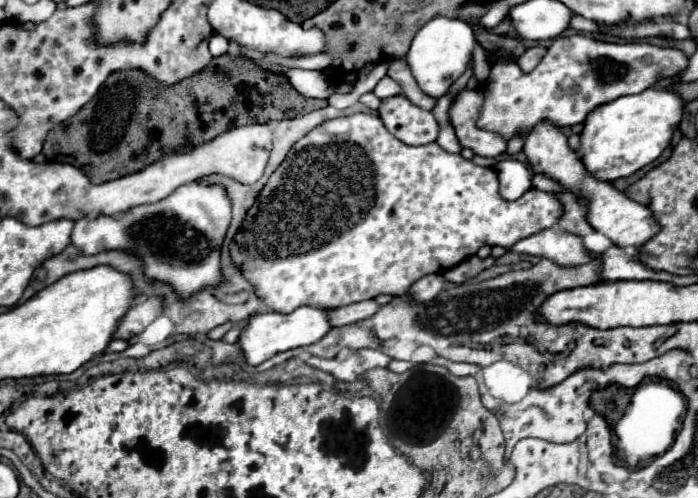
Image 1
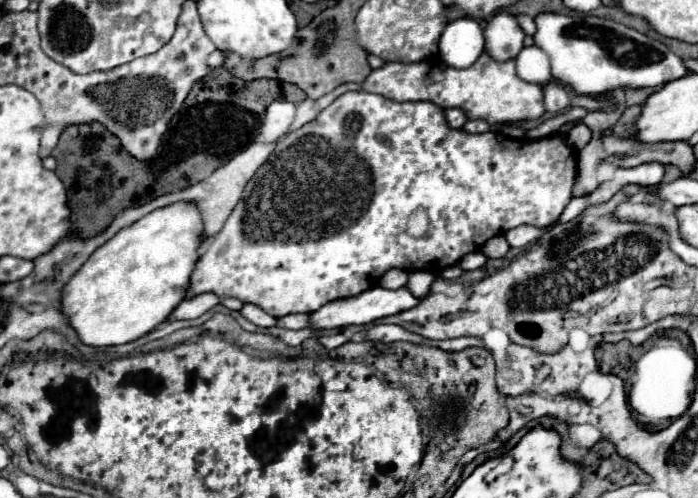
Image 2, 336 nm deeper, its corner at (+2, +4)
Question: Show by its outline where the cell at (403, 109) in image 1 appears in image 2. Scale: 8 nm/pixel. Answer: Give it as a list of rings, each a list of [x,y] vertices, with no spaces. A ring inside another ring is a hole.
[[[445,109],[443,113],[445,113],[447,125],[449,125],[451,129],[461,129],[463,123],[467,121],[467,117],[465,117],[465,113],[463,113],[461,109]]]

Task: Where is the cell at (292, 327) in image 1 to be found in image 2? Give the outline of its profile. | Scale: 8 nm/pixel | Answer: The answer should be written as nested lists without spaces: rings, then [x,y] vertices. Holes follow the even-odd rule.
[[[371,287],[355,297],[347,297],[347,299],[335,299],[327,305],[323,305],[319,311],[313,311],[309,315],[309,327],[315,331],[321,329],[337,329],[337,327],[347,327],[347,325],[365,325],[371,321],[377,321],[381,317],[387,315],[397,315],[401,311],[407,311],[411,307],[415,307],[419,303],[417,297],[413,297],[405,287],[397,289],[397,291],[389,291],[383,287]]]

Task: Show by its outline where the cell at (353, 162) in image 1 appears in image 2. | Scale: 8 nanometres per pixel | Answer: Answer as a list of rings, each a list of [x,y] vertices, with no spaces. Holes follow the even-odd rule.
[[[351,91],[335,99],[311,123],[283,135],[277,141],[275,151],[247,183],[243,197],[229,215],[225,227],[209,241],[205,255],[197,261],[189,279],[185,299],[193,299],[201,293],[215,293],[217,297],[235,297],[243,303],[253,303],[273,317],[285,317],[289,313],[313,313],[329,301],[359,295],[369,287],[375,287],[389,269],[429,271],[433,275],[441,275],[443,269],[457,265],[461,257],[465,257],[467,253],[479,251],[485,245],[485,241],[489,241],[495,235],[503,235],[509,229],[519,227],[523,223],[535,227],[545,227],[555,223],[563,213],[563,209],[567,207],[567,203],[571,201],[571,187],[575,183],[575,173],[577,173],[577,153],[573,147],[569,149],[565,137],[553,135],[539,141],[525,141],[523,145],[521,141],[505,139],[499,133],[469,135],[459,129],[449,129],[443,117],[443,109],[439,109],[429,101],[397,103],[375,93]],[[417,211],[425,213],[427,221],[411,221],[411,215]]]

